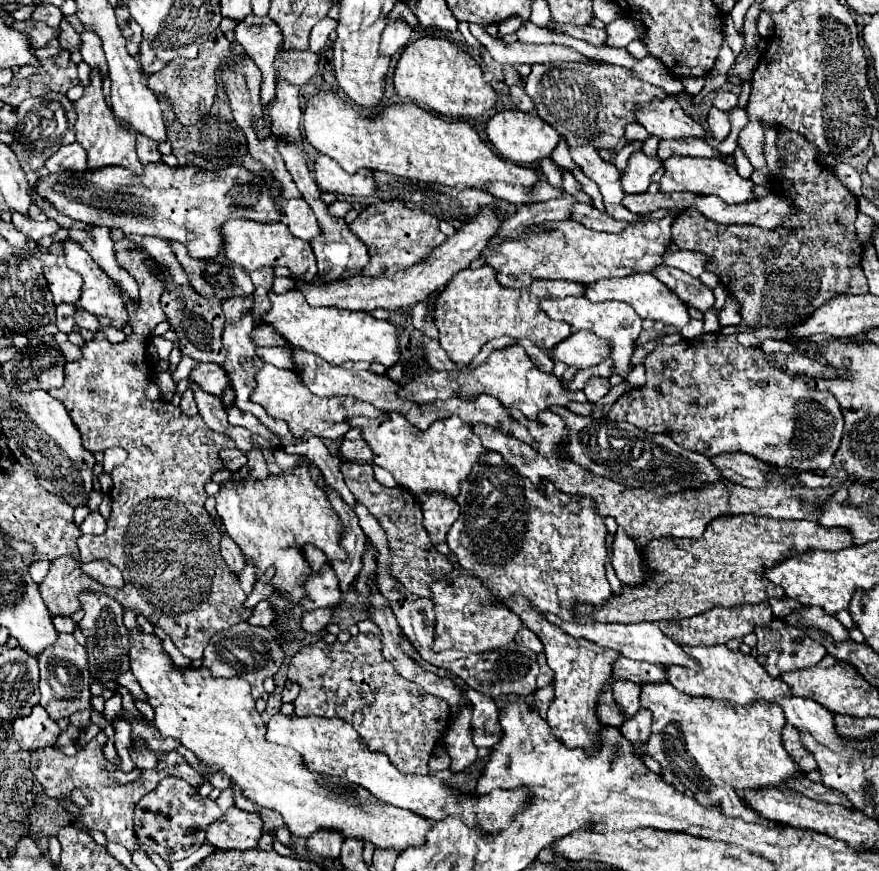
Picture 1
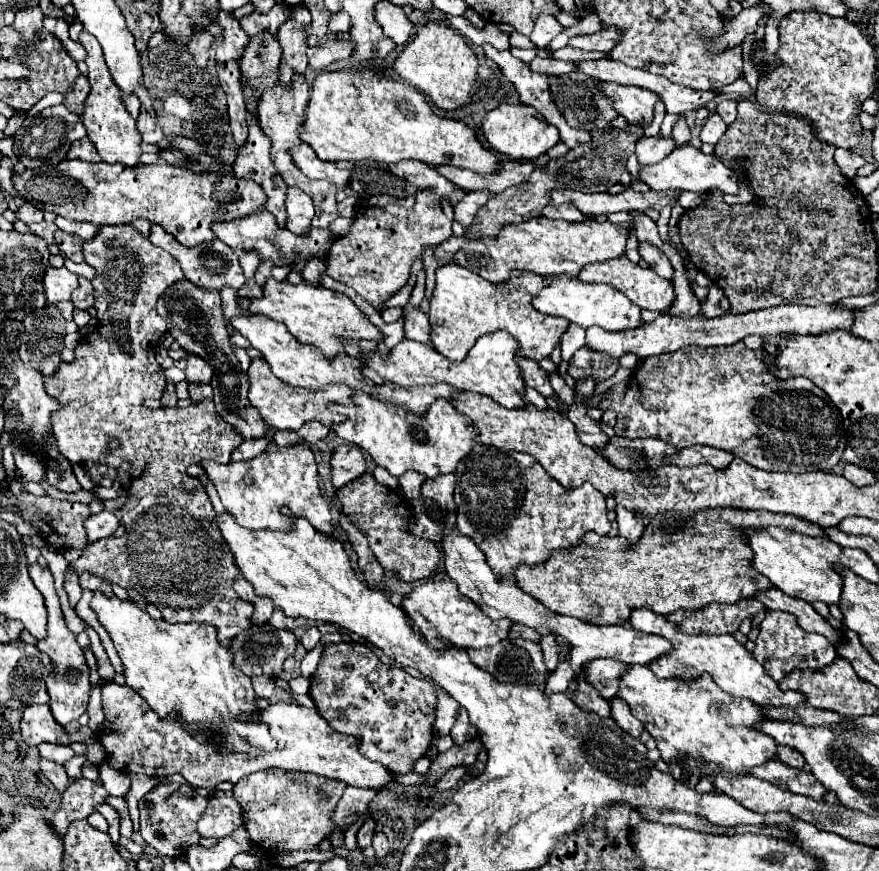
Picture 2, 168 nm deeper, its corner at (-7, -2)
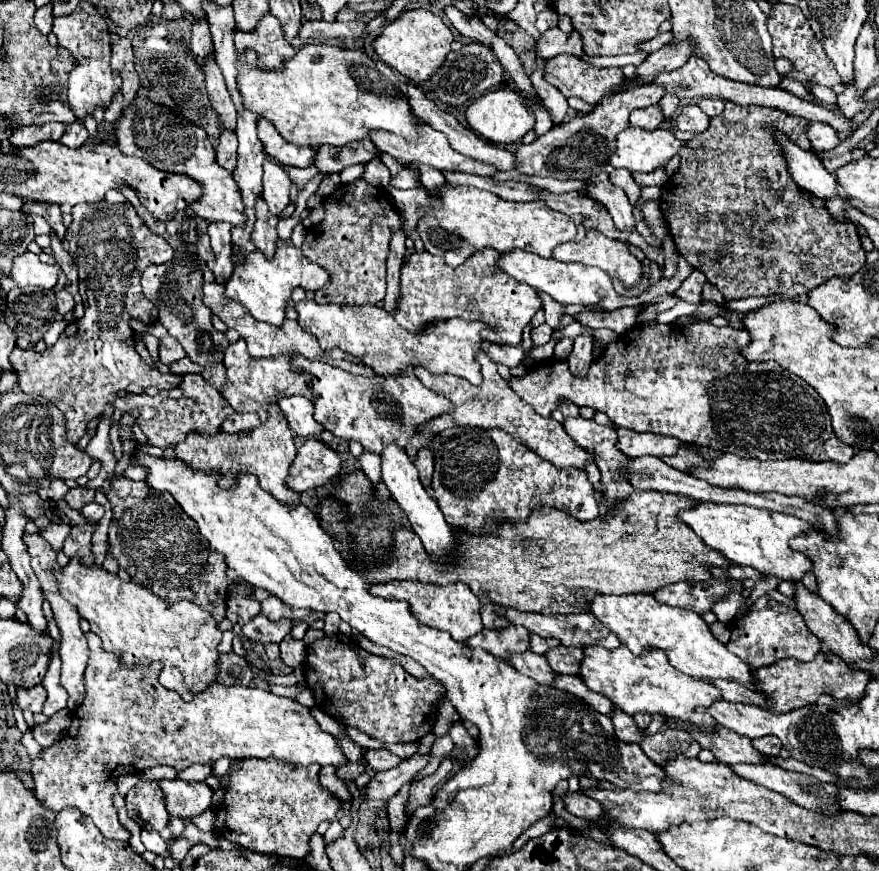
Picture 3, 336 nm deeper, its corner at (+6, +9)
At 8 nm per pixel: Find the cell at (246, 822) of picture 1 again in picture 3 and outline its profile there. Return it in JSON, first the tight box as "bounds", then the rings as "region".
{"bounds":[160,780,214,818],"region":[[[162,780],[160,788],[166,792],[166,808],[176,818],[194,818],[206,812],[212,804],[214,790],[204,782],[184,782],[176,780]]]}

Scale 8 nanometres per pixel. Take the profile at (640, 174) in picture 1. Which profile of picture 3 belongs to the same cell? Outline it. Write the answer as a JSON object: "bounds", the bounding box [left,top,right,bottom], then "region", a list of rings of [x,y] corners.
{"bounds":[630,106,664,130],"region":[[[648,106],[648,108],[640,108],[638,112],[630,114],[630,126],[634,128],[642,128],[642,130],[656,130],[658,126],[662,126],[664,116],[662,110],[658,106]]]}

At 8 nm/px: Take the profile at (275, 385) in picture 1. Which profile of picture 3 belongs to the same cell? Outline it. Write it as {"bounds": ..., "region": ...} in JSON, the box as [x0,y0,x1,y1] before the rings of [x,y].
{"bounds":[220,340,312,422],"region":[[[238,340],[236,344],[230,344],[224,350],[224,364],[228,370],[228,384],[220,390],[220,394],[228,400],[228,404],[236,412],[256,412],[260,416],[260,422],[268,420],[268,406],[278,402],[284,396],[306,396],[312,400],[310,390],[310,374],[308,372],[296,372],[288,356],[276,356],[276,358],[262,358],[256,360],[246,352],[246,342]]]}

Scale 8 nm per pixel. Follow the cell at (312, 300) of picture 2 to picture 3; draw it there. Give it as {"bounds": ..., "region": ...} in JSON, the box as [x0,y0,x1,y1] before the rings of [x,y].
{"bounds":[226,240,330,326],"region":[[[278,240],[278,250],[272,260],[266,260],[264,254],[256,250],[252,254],[246,254],[246,262],[242,266],[234,266],[234,272],[226,282],[226,296],[230,296],[230,300],[238,300],[240,304],[244,304],[256,320],[282,326],[290,296],[296,288],[302,288],[304,292],[316,292],[328,282],[330,274],[324,268],[312,264],[292,242]]]}

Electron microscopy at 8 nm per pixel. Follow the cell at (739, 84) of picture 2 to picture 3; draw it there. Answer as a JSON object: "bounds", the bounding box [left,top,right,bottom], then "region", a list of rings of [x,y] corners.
{"bounds":[777,77,821,104],"region":[[[784,77],[778,84],[777,88],[788,91],[798,96],[799,98],[808,100],[809,102],[816,102],[817,104],[821,103],[820,100],[818,100],[813,94],[810,93],[806,86],[797,80]]]}

